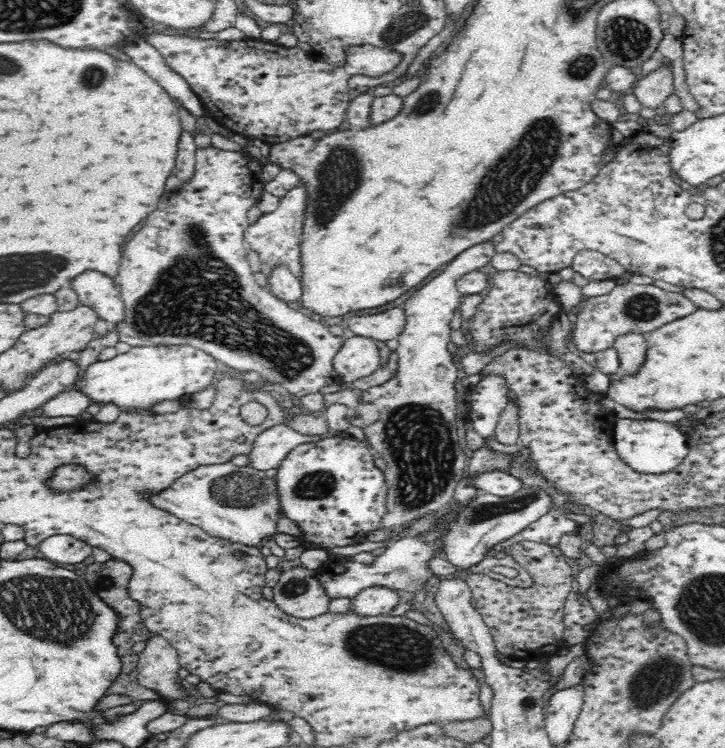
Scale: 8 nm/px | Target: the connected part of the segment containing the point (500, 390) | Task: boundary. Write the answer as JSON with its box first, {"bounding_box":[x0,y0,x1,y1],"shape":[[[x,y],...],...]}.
{"bounding_box":[466,375,509,438],"shape":[[[500,375],[482,376],[466,400],[470,404],[468,420],[478,434],[485,438],[494,438],[499,416],[509,398],[508,383]]]}

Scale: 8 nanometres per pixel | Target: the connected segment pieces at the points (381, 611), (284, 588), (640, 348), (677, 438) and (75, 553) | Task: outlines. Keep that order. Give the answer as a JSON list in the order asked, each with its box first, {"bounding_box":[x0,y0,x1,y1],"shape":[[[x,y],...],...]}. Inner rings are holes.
[{"bounding_box":[350,586,403,617],"shape":[[[384,586],[366,588],[351,600],[350,612],[360,617],[388,615],[403,597],[401,593]]]},{"bounding_box":[273,567,330,619],"shape":[[[292,567],[281,572],[280,581],[274,586],[273,603],[286,615],[299,619],[316,618],[330,612],[330,601],[324,588],[318,581],[317,572],[304,567]]]},{"bounding_box":[614,333,647,375],"shape":[[[628,333],[616,338],[614,346],[620,359],[622,375],[634,375],[646,358],[647,339],[644,333]]]},{"bounding_box":[613,418,689,474],"shape":[[[616,418],[613,424],[613,445],[620,461],[640,474],[662,474],[675,469],[689,451],[687,435],[672,423],[653,419]]]},{"bounding_box":[38,534,93,564],"shape":[[[54,534],[38,546],[44,558],[55,564],[78,564],[92,554],[93,546],[70,534]]]}]

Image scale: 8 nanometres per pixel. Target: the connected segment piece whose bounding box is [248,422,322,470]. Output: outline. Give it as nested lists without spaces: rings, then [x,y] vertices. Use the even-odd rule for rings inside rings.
[[[288,422],[280,423],[265,430],[256,440],[249,454],[249,465],[258,470],[278,468],[280,463],[300,444],[316,442],[322,436],[306,436],[294,430]]]

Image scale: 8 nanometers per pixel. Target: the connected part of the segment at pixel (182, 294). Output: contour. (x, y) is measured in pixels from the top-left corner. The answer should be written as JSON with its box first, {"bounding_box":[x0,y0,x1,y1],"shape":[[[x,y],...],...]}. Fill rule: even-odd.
{"bounding_box":[113,145,345,398],"shape":[[[214,145],[210,146],[210,148],[197,148],[194,174],[182,184],[182,188],[178,192],[168,194],[168,198],[160,198],[158,208],[144,220],[142,228],[136,234],[132,234],[130,240],[124,244],[124,256],[121,258],[118,274],[113,279],[125,304],[125,317],[120,324],[113,327],[119,333],[119,340],[128,343],[132,347],[158,346],[158,344],[189,344],[207,352],[230,369],[241,373],[245,371],[257,372],[262,379],[265,379],[265,382],[262,381],[260,385],[267,383],[279,384],[296,398],[303,398],[306,395],[318,393],[324,386],[338,384],[342,381],[339,374],[334,371],[332,358],[340,350],[345,339],[330,333],[322,323],[311,319],[308,312],[301,313],[288,307],[288,304],[275,297],[268,288],[259,287],[254,281],[250,262],[246,257],[248,248],[244,242],[243,233],[250,227],[248,210],[252,206],[257,206],[261,194],[265,191],[265,181],[262,179],[262,168],[264,168],[262,161],[261,159],[252,159],[243,152],[219,150]]]}

